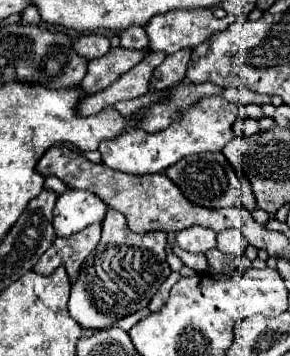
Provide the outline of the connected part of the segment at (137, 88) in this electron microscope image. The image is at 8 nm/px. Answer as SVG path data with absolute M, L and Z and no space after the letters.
M149 50L145 60L141 60L135 68L131 68L131 72L125 72L117 82L113 82L109 88L85 98L79 106L81 116L89 116L89 114L97 114L99 110L103 110L109 104L115 104L119 100L131 100L137 96L143 96L149 92L149 82L153 76L153 70L163 62L167 54L165 52L153 52Z

